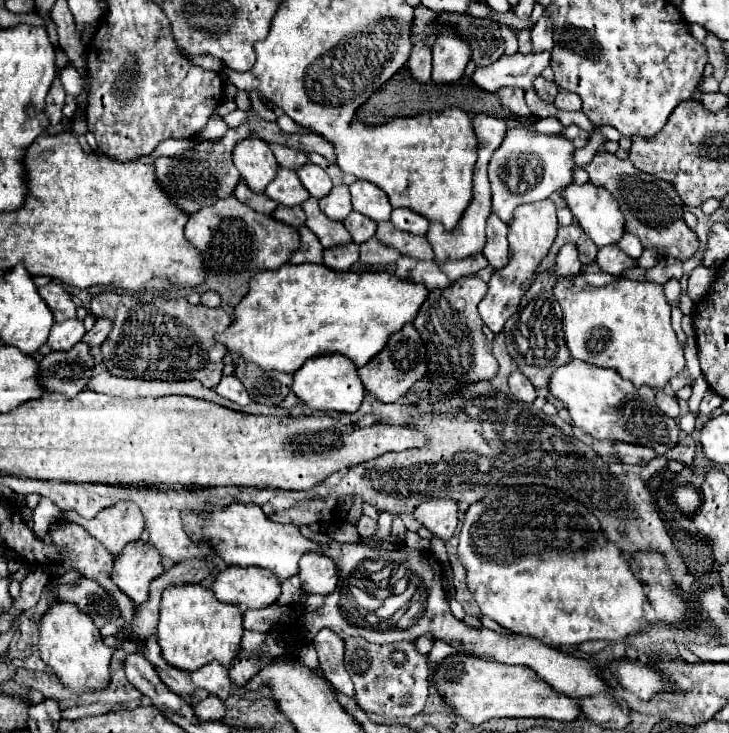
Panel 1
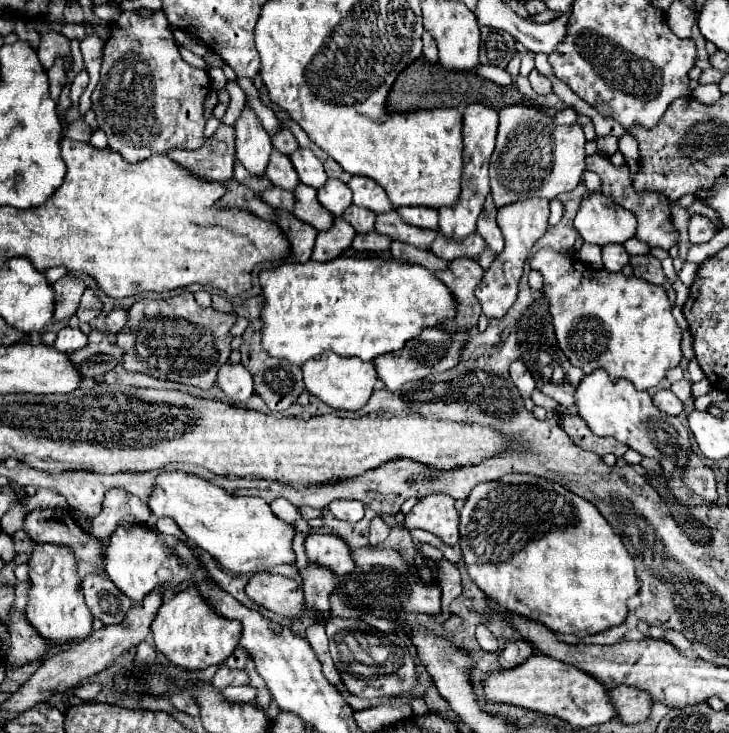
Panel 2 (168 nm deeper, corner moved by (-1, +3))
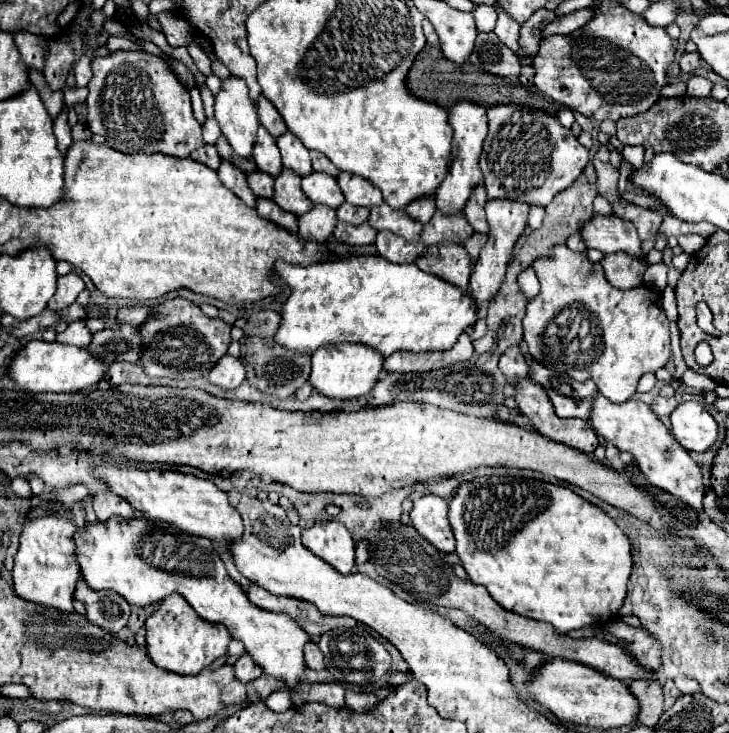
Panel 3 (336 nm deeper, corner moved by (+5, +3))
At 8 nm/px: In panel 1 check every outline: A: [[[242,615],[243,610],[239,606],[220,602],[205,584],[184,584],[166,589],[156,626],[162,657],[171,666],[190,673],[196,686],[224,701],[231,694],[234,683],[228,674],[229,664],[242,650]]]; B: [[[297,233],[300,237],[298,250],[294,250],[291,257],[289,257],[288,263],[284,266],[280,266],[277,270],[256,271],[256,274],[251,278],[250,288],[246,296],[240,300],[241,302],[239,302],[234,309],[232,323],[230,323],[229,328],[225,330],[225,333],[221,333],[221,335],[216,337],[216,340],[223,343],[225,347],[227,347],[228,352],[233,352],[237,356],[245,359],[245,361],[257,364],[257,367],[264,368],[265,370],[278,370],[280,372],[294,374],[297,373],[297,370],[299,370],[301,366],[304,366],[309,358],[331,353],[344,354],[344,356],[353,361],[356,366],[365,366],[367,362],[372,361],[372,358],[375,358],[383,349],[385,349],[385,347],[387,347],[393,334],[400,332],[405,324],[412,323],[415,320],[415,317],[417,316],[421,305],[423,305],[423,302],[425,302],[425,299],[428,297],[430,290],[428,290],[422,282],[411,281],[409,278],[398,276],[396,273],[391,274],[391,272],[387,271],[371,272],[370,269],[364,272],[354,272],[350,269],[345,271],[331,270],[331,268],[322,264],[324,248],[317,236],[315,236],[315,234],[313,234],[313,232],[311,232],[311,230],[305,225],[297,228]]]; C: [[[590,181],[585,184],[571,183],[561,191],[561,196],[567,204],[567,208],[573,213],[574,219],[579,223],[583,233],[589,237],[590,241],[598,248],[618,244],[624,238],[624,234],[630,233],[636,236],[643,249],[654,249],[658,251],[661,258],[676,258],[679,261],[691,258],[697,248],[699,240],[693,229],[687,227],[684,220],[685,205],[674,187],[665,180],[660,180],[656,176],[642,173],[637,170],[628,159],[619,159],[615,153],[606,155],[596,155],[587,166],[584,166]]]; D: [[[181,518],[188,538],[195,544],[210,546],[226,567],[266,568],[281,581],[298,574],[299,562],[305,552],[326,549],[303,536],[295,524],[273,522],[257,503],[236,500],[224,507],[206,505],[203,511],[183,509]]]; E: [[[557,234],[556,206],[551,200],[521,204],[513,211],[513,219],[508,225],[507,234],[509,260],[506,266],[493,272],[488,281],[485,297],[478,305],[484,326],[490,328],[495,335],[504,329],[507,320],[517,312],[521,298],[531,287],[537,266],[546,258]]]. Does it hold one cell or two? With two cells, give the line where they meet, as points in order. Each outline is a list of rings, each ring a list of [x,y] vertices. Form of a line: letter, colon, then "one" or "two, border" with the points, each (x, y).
A: two, border (227, 667), (219, 661), (213, 660), (189, 672)
B: two, border (288, 263), (305, 262), (321, 263)
C: two, border (589, 181), (606, 189), (619, 204), (624, 216), (626, 232)
D: one
E: one

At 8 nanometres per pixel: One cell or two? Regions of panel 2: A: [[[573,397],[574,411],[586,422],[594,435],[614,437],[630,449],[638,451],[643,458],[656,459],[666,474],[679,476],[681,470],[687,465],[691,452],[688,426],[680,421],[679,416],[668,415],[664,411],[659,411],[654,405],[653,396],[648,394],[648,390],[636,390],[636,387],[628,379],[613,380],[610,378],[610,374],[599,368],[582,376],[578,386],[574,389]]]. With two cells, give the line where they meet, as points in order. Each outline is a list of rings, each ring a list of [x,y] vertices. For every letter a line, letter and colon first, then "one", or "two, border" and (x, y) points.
A: one

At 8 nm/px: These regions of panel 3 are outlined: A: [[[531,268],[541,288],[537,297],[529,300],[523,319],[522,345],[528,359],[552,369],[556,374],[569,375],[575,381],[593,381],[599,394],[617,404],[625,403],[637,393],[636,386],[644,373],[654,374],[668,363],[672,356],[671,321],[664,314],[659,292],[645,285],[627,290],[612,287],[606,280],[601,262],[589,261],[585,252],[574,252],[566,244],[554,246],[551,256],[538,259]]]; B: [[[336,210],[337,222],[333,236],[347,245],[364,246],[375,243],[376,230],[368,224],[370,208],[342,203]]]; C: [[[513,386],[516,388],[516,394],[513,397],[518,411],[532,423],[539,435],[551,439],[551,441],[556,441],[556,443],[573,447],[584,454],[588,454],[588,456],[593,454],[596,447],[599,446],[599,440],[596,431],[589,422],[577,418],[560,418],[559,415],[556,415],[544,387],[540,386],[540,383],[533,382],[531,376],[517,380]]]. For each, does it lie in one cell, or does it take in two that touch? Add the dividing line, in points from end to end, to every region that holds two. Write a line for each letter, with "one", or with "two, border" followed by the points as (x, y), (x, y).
A: one
B: two, border (366, 221), (364, 220), (360, 224), (339, 222)
C: one

